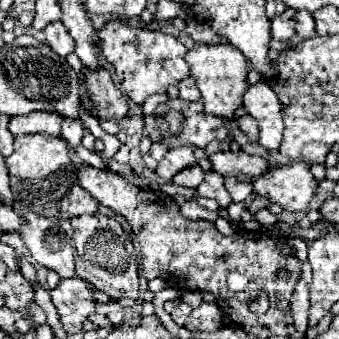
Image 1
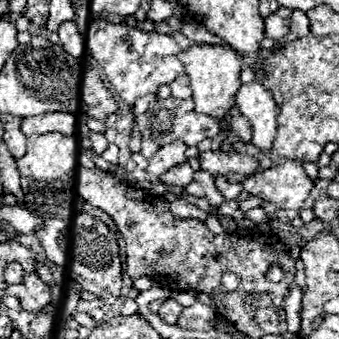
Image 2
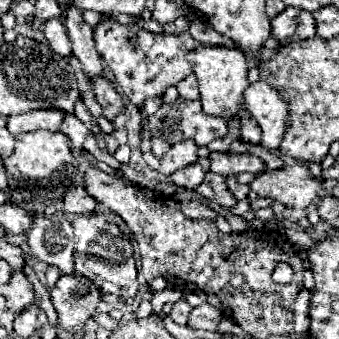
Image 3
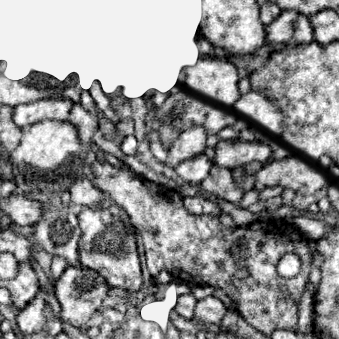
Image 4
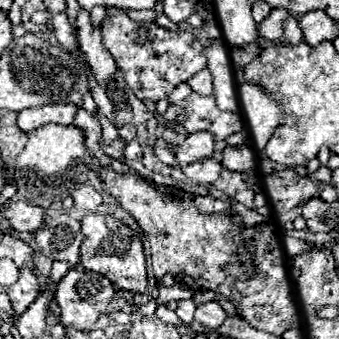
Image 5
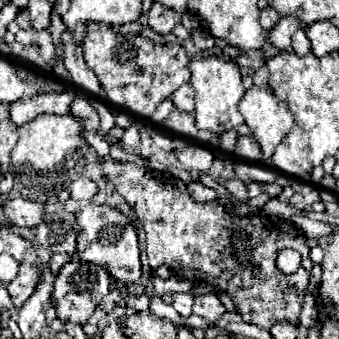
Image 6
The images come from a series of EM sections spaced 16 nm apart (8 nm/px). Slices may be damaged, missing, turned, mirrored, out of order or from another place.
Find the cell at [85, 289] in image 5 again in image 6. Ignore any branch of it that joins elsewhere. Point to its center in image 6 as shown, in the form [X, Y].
[80, 289]

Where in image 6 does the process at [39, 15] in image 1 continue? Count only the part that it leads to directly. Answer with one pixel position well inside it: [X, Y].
[39, 9]

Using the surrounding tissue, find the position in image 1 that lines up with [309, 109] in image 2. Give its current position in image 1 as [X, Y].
[315, 110]

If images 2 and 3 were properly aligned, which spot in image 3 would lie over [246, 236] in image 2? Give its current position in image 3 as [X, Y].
[254, 237]

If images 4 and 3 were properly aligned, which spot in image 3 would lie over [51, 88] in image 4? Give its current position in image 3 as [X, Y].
[43, 98]

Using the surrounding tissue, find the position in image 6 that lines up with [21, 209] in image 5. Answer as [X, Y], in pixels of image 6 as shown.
[17, 206]

